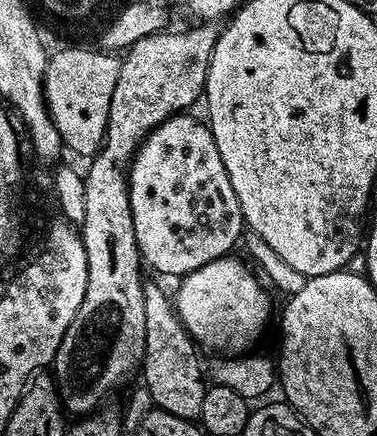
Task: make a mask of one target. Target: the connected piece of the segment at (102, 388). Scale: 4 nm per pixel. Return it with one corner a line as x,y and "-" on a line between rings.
201,22
195,27
187,28
184,32
173,32
174,30
166,30
155,32
152,36
143,37
137,42
133,42
130,48
122,53
119,61
119,73
117,74
117,86
113,86
113,102
109,102
109,118
107,119
107,132
103,136
103,146
90,157
88,168
85,168
83,177
83,185
85,186
85,218
81,225
81,235
83,237
83,245
85,246
85,258
87,259
87,289
85,290
85,298
81,302
81,306
77,310
77,314
73,318
73,322
69,322
69,330
65,330
65,334
61,338
61,346
57,350
53,361
53,369
55,368
54,379
57,381
57,391
60,401
68,413
76,412
76,417
82,418
88,414
94,413
100,407
99,404
114,388
119,388
131,375
136,375
137,369
143,363
143,355
145,354
145,298
143,297
143,289
145,287
145,279
139,274
141,269
141,257
139,255
139,247
137,246
137,234
133,234
133,210
129,206
129,190
127,189
127,169
131,167
131,160
135,156
135,152
143,145
143,140
148,136
154,128
161,126
161,122
165,122
171,116
177,116
188,111
187,108
195,99
204,95
207,87
207,75
209,74
209,66
211,65
211,55
215,49
215,43
219,40
220,29
211,22

